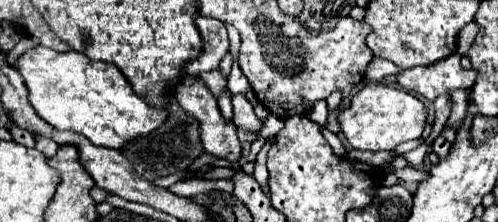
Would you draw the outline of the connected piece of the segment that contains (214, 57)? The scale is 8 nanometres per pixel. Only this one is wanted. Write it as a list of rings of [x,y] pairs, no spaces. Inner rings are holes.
[[[198,16],[196,28],[200,30],[200,36],[202,36],[202,52],[200,52],[200,58],[192,58],[192,62],[188,62],[188,66],[184,66],[184,72],[192,74],[192,76],[218,68],[218,64],[222,62],[222,58],[230,46],[224,22]]]

